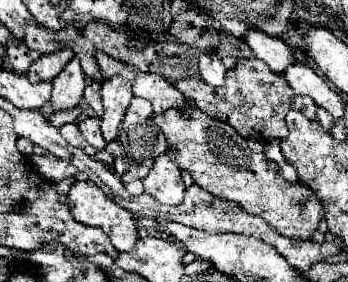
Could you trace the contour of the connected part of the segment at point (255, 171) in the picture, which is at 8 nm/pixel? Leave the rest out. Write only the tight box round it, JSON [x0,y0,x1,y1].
[153,97,325,239]

